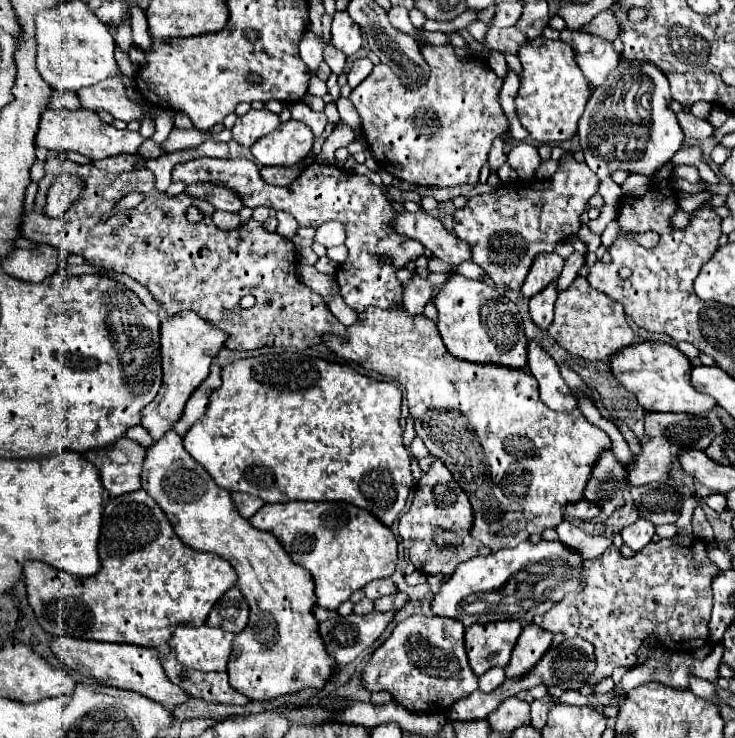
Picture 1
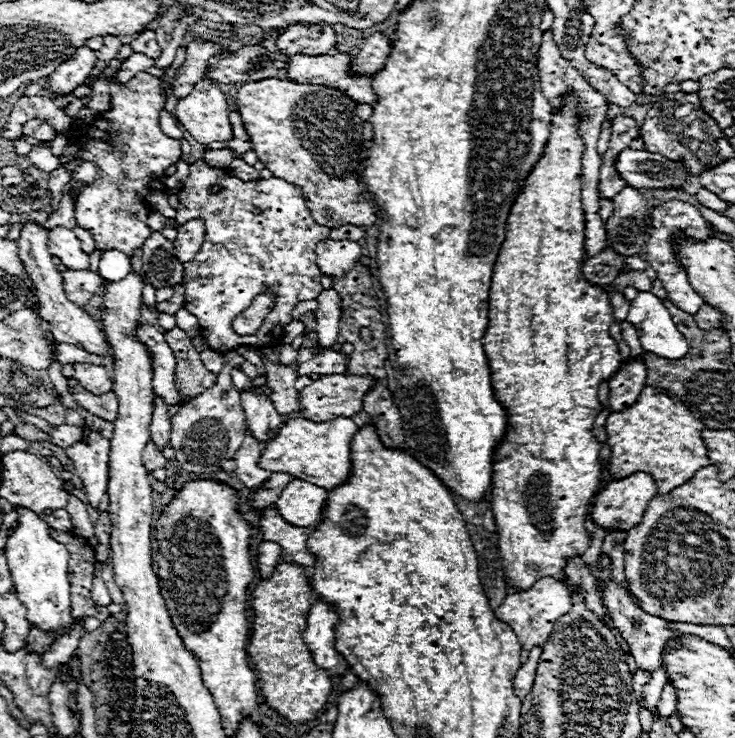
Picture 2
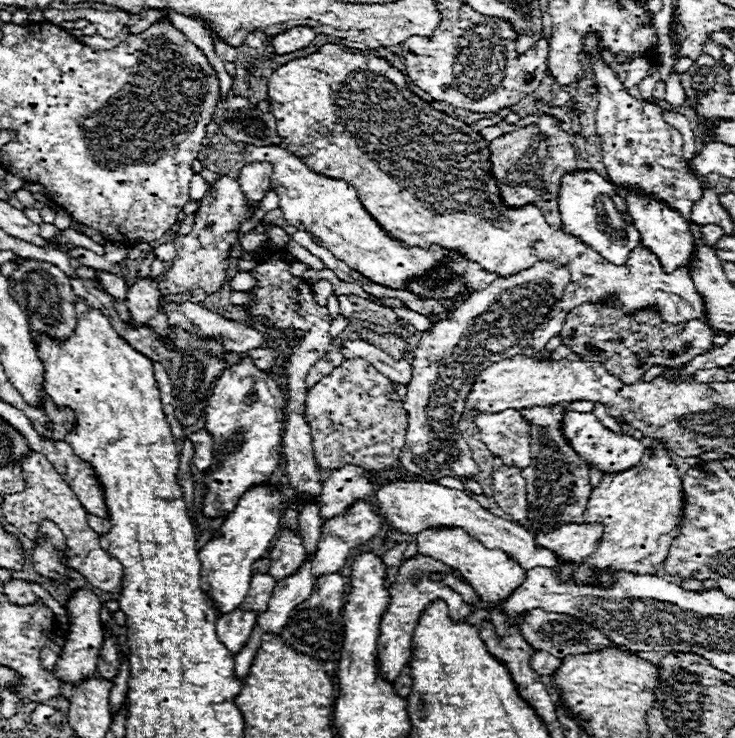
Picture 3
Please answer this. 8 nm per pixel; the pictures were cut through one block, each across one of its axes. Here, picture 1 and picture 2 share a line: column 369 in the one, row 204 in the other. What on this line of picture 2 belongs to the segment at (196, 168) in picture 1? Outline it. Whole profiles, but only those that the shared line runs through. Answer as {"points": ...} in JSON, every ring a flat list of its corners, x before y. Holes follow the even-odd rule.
{"points":[[202,160,190,164,190,176,186,178,184,186,178,190,178,208,176,208,176,222,182,226,188,220,202,218,206,226,204,244,200,248,200,254,188,264,184,264,184,306,190,314,194,314,200,322,200,336,208,338,208,344,216,352,228,352,238,346,274,346,282,340,284,326,290,322,290,312,294,306,302,300,316,298,324,288,320,286,320,270,316,264,316,244,328,238,328,228,314,222,306,200,302,196,302,190,282,178,270,178,270,180,240,180,230,176,226,170,210,168],[218,186,218,192,212,192,210,188],[258,208,258,214,252,210],[266,286,274,286,276,292,276,306,268,314,268,324,262,324,256,334,252,336,238,336,232,330,232,318,240,314,248,304,260,294]]}

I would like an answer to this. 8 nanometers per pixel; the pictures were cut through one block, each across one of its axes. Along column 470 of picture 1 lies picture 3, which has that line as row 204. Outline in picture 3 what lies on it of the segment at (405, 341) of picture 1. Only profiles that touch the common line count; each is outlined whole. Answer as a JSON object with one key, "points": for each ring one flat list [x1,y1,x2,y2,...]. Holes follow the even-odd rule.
{"points":[[328,42,318,52,280,66,268,80,268,100,270,110,276,118,276,132,280,134,280,138,284,138,286,144,290,144,288,148,296,150,302,146,312,146,312,152,296,152,296,156,314,172,352,184,368,214,372,214,372,218,376,218,376,222,380,222,384,230,396,234,396,238,400,238,400,242,404,242,406,246,420,246,428,250,430,246,438,244,448,250,458,250,470,262,476,262,486,272,494,272,502,278,518,274,520,270,526,270,528,266,542,260,556,266,568,266,570,284,564,288,562,298,550,308,548,318,532,332,530,342,534,346,534,352,542,352,542,348,546,348,546,342,562,330,566,314,584,302,610,300,614,306,622,308,628,314,642,308,654,308,668,324,684,324,694,318,708,324,704,298,694,288,688,268,680,266,674,272,666,274,656,254,640,246,630,252,626,264,610,264,592,248,584,246,578,238,572,238,562,230,554,230,544,220,538,206,504,206,490,164,490,142,484,140,466,122,438,112,428,102,418,98,406,86,404,72,390,64,386,58,374,54,352,54,342,50,338,44]]}

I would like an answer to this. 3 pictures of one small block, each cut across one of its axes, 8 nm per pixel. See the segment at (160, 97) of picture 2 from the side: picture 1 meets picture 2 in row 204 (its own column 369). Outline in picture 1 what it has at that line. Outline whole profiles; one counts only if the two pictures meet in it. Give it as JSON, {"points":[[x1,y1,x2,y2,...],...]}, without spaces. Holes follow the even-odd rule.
{"points":[[450,44,424,46,422,54,430,66,430,78,422,88,412,90,402,86,402,82,386,64,376,64,372,74,352,90,350,102,360,114,362,134,378,166,390,172,394,178,406,180,416,186,476,184,480,168,488,160,488,150,492,146,492,140,502,134,506,134,506,140,512,140,508,134,508,120,498,102,502,80,478,56,460,60]]}

